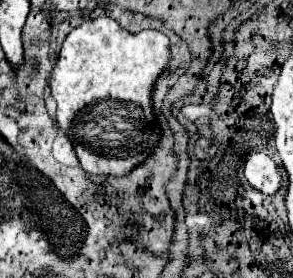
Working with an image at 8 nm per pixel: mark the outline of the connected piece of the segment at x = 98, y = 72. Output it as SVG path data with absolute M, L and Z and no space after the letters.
M97 17L75 27L59 53L49 77L51 97L57 103L57 125L71 139L77 159L87 175L125 177L145 163L161 139L161 125L153 113L153 91L161 73L169 67L171 43L161 31L129 33L111 17Z

